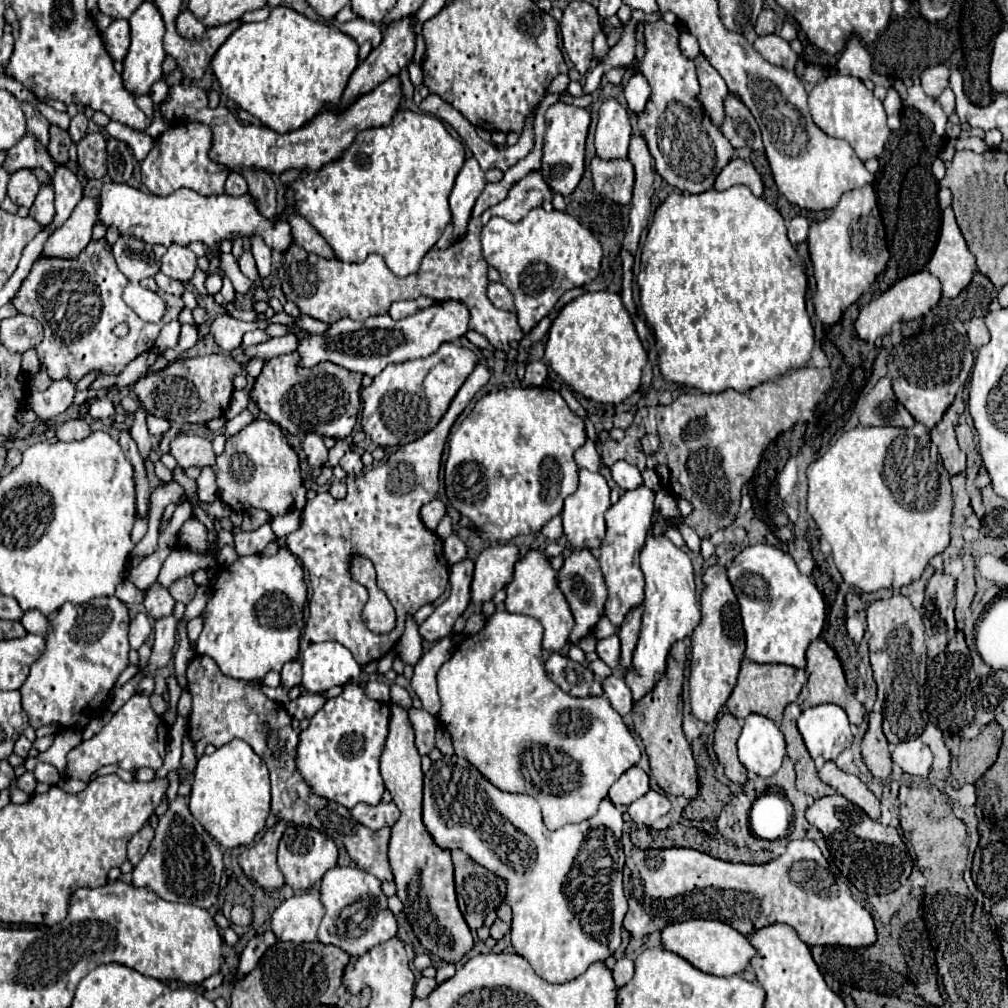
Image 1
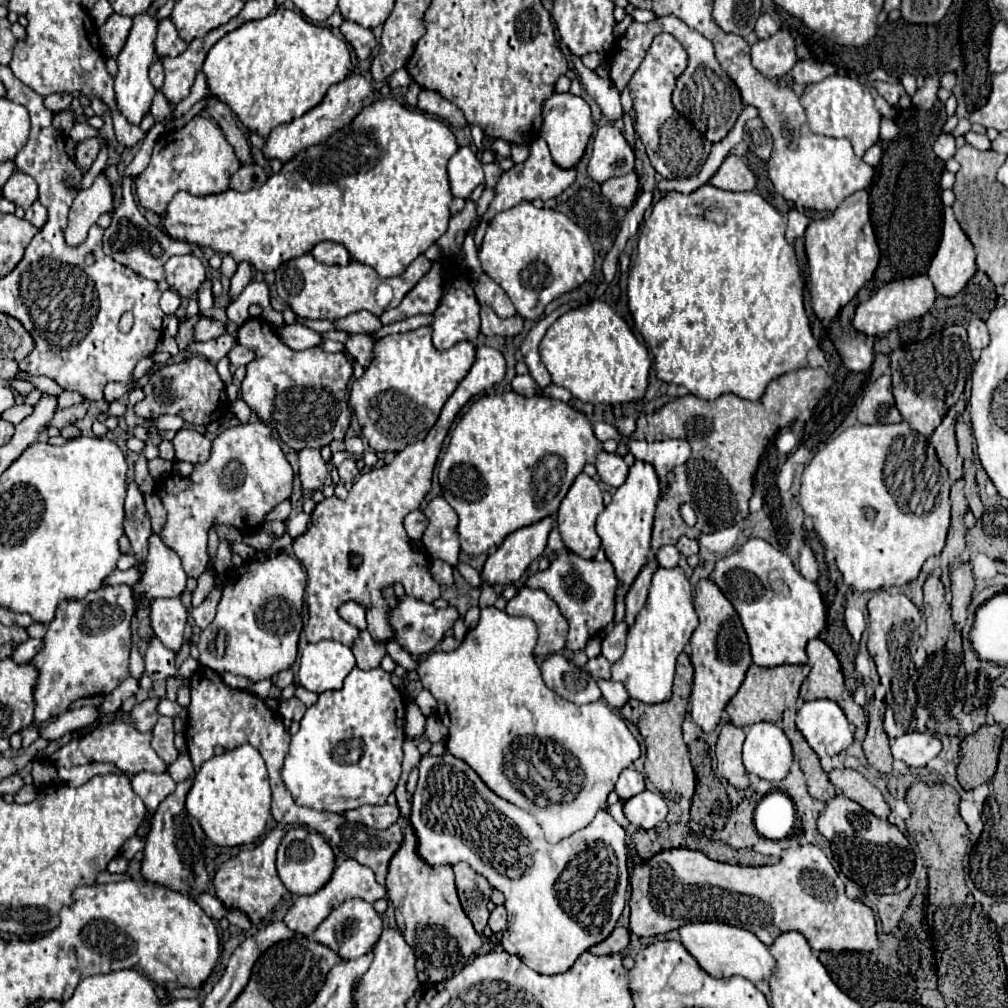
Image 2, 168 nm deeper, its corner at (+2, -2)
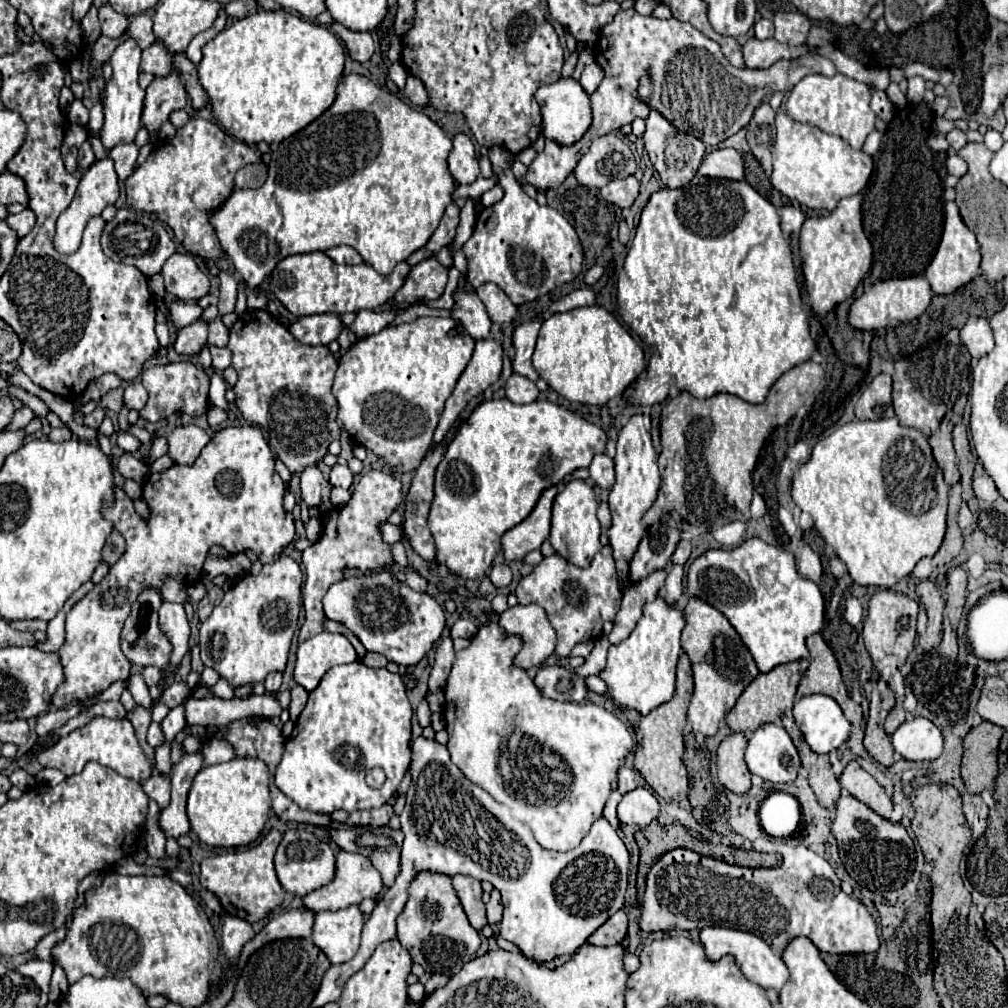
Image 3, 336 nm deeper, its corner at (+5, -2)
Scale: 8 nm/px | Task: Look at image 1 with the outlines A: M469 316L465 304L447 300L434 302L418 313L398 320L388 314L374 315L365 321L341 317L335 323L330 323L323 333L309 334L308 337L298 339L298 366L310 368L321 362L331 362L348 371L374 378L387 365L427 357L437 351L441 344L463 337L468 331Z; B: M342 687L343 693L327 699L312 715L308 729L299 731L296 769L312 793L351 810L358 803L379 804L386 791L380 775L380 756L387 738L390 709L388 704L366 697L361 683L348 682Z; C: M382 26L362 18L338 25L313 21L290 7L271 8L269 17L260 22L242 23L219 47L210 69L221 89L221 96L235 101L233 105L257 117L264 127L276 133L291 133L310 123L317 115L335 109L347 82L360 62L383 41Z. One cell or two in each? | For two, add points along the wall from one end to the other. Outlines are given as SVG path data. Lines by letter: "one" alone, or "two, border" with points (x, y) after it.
A: one
B: one
C: two, border (337, 25), (342, 32), (355, 41), (358, 46), (357, 56), (360, 61)

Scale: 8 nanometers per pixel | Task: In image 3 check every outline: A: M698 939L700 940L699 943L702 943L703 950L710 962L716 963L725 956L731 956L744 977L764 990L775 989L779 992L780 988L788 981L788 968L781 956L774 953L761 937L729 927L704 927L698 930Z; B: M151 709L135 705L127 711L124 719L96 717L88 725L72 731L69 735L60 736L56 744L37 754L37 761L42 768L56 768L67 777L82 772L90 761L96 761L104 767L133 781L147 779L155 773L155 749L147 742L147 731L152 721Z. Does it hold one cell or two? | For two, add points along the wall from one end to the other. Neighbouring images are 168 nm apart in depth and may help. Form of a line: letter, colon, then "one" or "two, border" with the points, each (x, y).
A: one
B: two, border (124, 718), (132, 726), (133, 733), (142, 750), (153, 762)

